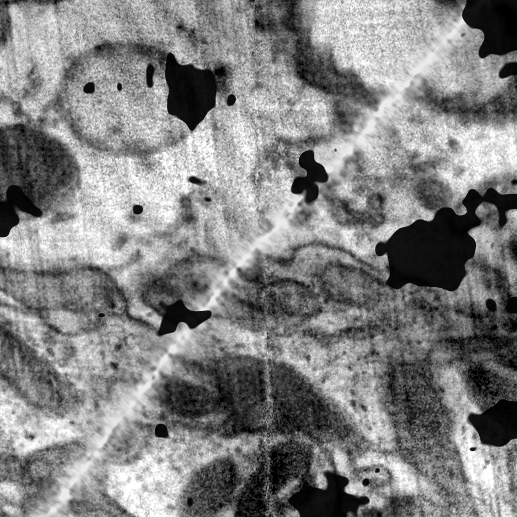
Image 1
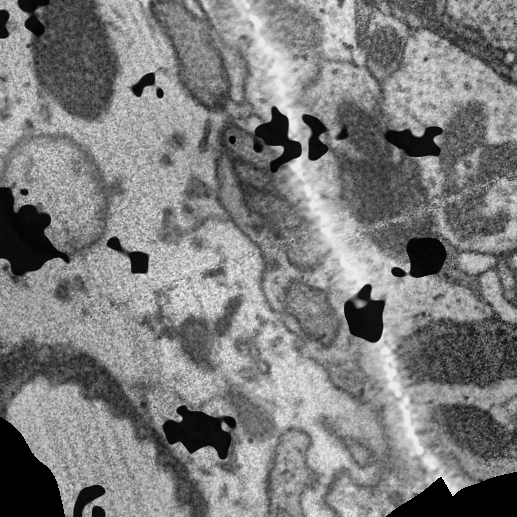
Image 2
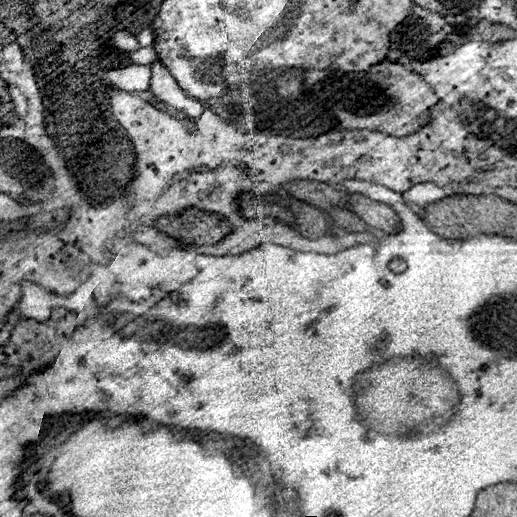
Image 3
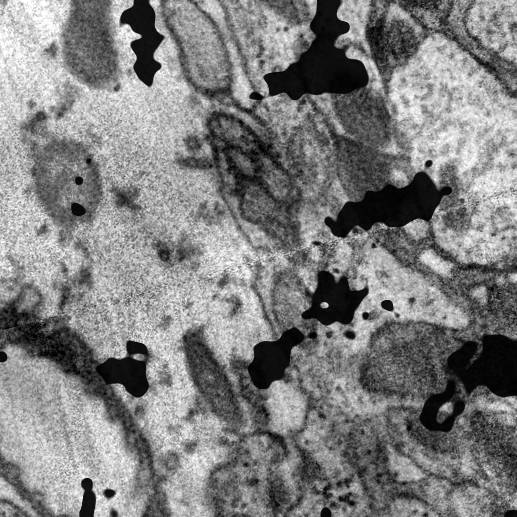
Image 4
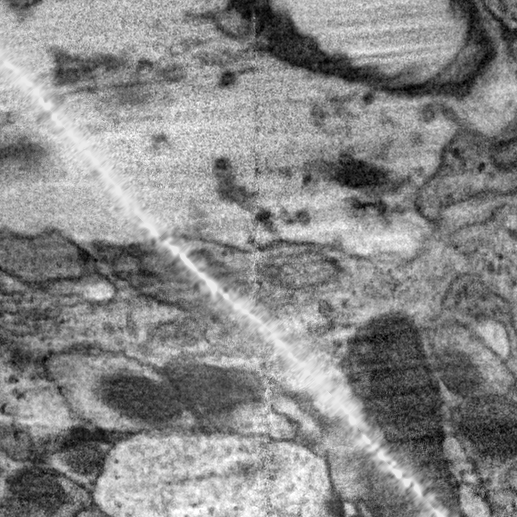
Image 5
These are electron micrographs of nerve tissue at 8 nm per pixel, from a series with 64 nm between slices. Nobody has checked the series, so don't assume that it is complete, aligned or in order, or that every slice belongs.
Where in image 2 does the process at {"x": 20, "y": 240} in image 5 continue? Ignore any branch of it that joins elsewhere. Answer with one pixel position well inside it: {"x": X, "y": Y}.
{"x": 203, "y": 73}

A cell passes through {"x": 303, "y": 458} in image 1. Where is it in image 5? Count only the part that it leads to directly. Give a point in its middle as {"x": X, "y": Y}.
{"x": 232, "y": 503}

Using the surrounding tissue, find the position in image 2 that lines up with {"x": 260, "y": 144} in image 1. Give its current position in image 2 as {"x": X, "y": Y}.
{"x": 142, "y": 300}

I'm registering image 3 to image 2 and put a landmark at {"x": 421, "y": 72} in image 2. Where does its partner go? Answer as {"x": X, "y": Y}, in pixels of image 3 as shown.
{"x": 368, "y": 14}

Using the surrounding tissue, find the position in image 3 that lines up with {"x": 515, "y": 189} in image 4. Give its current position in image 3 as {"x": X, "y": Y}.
{"x": 225, "y": 7}

